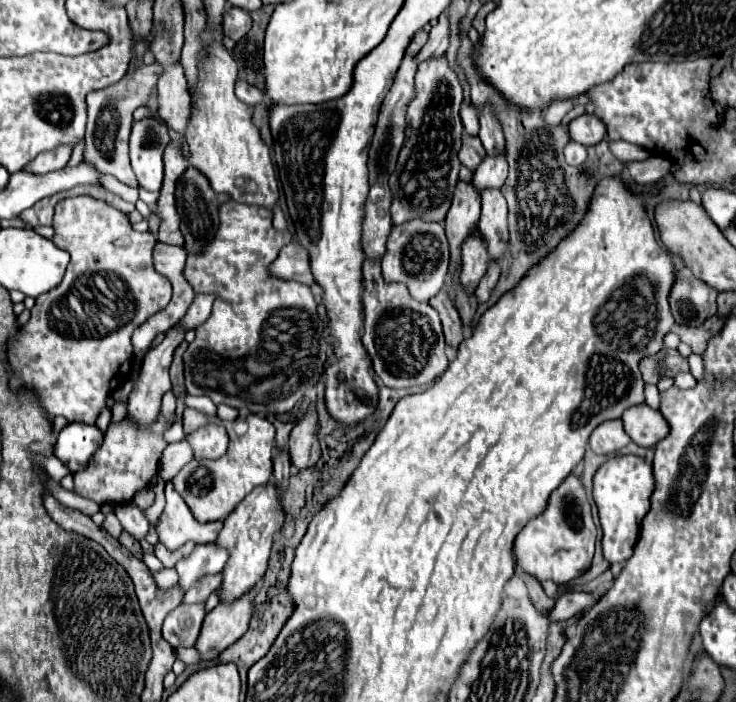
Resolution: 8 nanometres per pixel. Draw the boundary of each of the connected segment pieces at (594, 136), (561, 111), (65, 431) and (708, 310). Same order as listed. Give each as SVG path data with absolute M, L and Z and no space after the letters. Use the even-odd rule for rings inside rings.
M581 115L569 123L569 135L573 141L591 147L605 139L605 125L595 115Z
M557 99L557 101L551 101L551 105L545 111L547 125L559 125L561 119L571 111L573 105L575 105L575 99Z
M69 423L59 431L57 443L55 443L55 457L71 469L71 473L77 473L79 469L87 467L87 461L91 459L91 453L103 443L103 433L97 425L87 423Z
M677 275L677 281L671 289L669 303L673 317L679 325L699 327L703 321L717 313L717 291L697 277Z

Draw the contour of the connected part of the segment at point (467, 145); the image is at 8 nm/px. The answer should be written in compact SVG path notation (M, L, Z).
M463 133L463 139L461 141L463 141L463 145L459 149L459 161L467 169L475 171L477 165L479 165L479 161L485 157L483 143L479 141L479 137L473 137L473 135L467 135L467 133Z

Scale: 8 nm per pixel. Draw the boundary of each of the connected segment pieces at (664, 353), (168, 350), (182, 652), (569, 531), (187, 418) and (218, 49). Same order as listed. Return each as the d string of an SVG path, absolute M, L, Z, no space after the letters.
M661 349L657 355L645 357L639 369L645 383L657 385L663 377L675 377L681 371L689 371L689 363L675 349Z
M173 327L171 331L165 333L163 343L151 349L151 353L147 353L143 359L139 377L133 383L133 391L127 405L129 415L133 415L133 419L137 419L141 427L151 425L151 421L159 415L161 397L165 391L171 389L169 365L175 347L183 341L183 335L185 331Z
M179 647L179 649L175 649L175 658L183 661L186 665L189 665L198 662L199 653L194 647Z
M571 473L553 493L549 499L547 509L529 521L523 531L515 537L515 563L525 573L533 575L535 579L553 581L557 585L565 585L575 577L583 575L591 567L593 549L595 549L595 523L591 519L591 507L585 497L585 489L581 479Z
M185 409L185 413L183 413L183 429L185 429L185 433L195 431L199 425L205 425L209 421L213 421L213 417L209 417L209 415L201 413L201 411L195 411L195 409Z
M207 23L199 33L205 45L205 57L199 59L199 81L191 95L191 115L185 139L191 149L191 165L211 181L217 193L227 193L239 203L273 209L277 203L277 179L269 147L253 125L253 109L235 97L237 63L223 45L223 31Z

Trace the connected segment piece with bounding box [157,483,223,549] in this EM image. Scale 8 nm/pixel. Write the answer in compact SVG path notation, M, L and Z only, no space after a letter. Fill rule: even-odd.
M173 483L165 485L165 511L159 519L157 533L159 541L169 549L177 549L187 541L193 543L213 543L223 527L223 521L199 523L189 511L183 497L173 489Z

